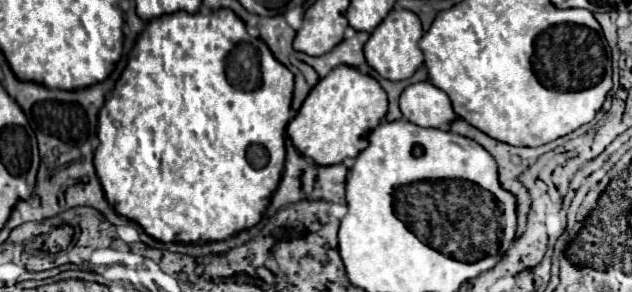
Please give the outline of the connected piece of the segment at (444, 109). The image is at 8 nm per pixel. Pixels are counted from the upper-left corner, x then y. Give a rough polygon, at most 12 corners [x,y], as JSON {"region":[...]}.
{"region":[[429,81],[409,85],[399,103],[419,127],[449,129],[447,93]]}

